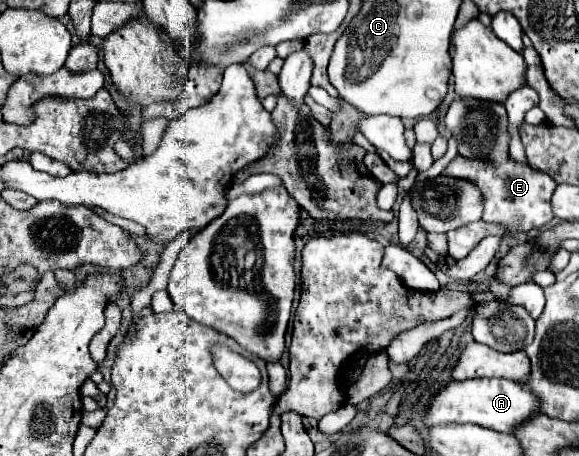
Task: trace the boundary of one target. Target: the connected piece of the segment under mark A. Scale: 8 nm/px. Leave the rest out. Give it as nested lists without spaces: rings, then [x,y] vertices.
[[[468,378],[468,380],[452,380],[448,384],[444,384],[428,402],[426,406],[426,416],[422,418],[422,422],[426,426],[434,426],[434,424],[450,424],[450,422],[458,422],[458,424],[478,424],[496,432],[512,432],[516,428],[516,424],[520,424],[522,420],[530,418],[530,414],[538,414],[538,398],[524,388],[518,382],[512,380],[504,380],[504,378]]]

